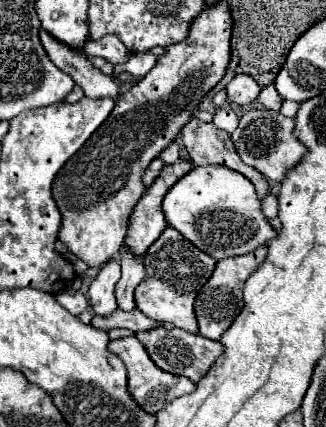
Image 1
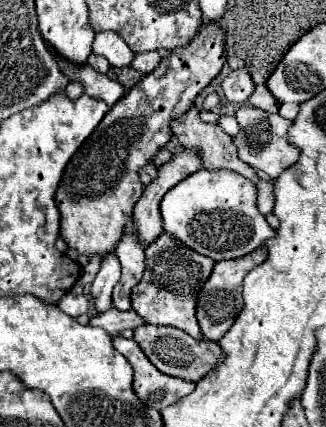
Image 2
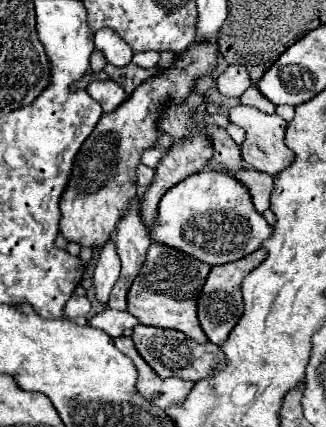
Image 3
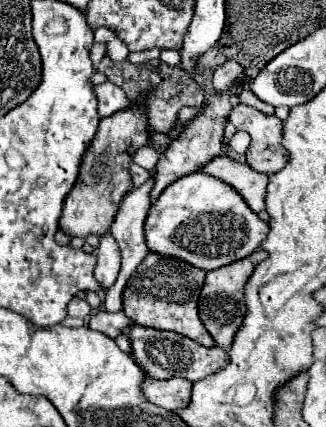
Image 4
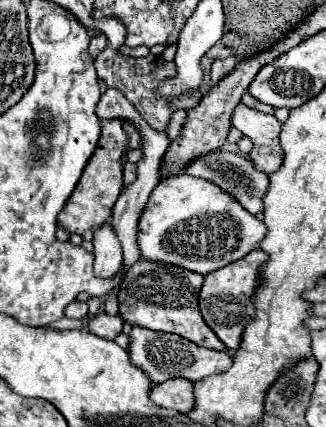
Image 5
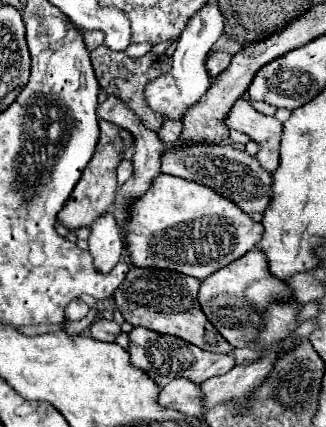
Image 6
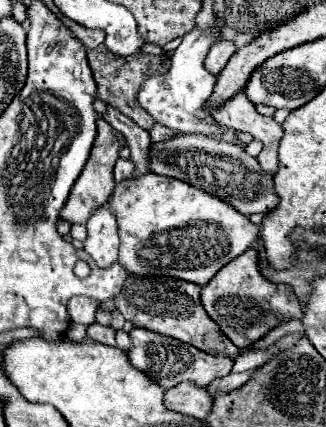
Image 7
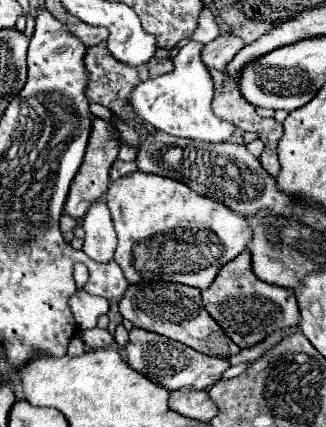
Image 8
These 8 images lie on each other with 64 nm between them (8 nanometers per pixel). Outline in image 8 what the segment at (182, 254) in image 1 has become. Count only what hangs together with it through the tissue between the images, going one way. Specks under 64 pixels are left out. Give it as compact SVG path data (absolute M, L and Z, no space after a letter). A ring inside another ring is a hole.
M130 284L118 304L122 318L130 320L134 326L142 328L142 330L152 330L156 334L164 334L166 338L178 340L188 344L190 348L210 354L210 356L234 356L240 352L240 348L236 344L232 344L232 340L224 334L224 330L216 324L216 320L212 320L206 312L206 308L202 306L202 298L200 298L200 290L192 288L192 286L184 286L184 284L164 284L156 290L144 290L142 284Z

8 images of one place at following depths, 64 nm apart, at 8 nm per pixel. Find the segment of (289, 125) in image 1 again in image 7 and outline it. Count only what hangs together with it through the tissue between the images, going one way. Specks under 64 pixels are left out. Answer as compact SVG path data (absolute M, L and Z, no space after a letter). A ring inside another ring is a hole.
M244 92L236 94L224 108L216 108L212 112L214 120L220 126L240 130L240 132L250 132L254 138L262 140L264 148L258 156L260 166L268 172L274 174L278 170L278 142L282 138L282 126L274 118L266 118L256 112L254 104L246 98Z

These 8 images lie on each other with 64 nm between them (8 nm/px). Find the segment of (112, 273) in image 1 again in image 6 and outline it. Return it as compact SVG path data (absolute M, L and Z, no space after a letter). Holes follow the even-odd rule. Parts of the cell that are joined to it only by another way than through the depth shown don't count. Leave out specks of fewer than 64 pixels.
M110 212L96 220L96 224L92 224L88 244L98 272L106 274L120 262L124 244L120 240L120 234L116 232L116 220L112 220Z

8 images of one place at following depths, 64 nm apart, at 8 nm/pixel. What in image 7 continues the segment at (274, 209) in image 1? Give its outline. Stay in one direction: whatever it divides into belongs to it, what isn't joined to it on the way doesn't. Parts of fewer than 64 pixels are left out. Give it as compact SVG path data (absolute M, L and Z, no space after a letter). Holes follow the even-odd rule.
M182 134L174 140L160 142L152 146L152 172L184 180L196 188L202 188L220 200L234 206L238 212L250 214L266 214L270 208L276 208L278 196L274 192L272 176L262 170L256 158L252 158L240 144L206 138L206 136L192 136ZM168 160L168 162L158 162Z

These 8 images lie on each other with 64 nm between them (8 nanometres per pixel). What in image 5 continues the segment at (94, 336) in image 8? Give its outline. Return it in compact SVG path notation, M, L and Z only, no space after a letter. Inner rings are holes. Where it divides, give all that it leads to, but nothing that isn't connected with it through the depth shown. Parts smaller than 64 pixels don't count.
M98 314L88 322L88 328L92 334L110 338L110 340L114 340L122 332L122 326L124 326L122 316L108 316L108 314Z

